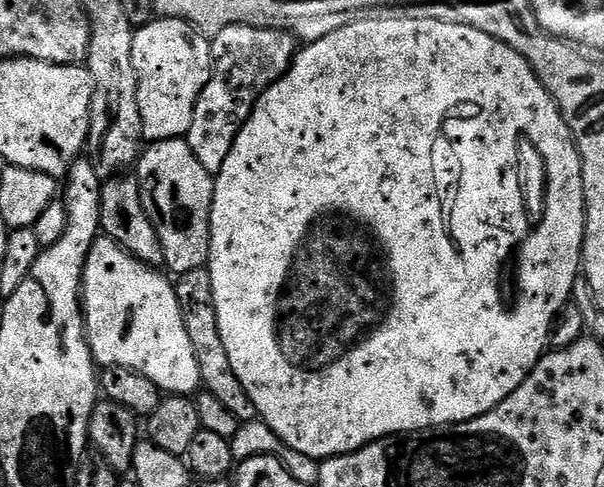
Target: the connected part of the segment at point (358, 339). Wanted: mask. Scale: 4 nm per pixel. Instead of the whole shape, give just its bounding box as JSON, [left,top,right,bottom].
[206,17,584,461]

